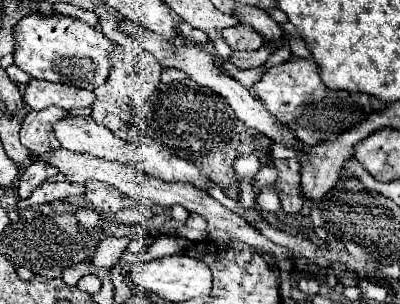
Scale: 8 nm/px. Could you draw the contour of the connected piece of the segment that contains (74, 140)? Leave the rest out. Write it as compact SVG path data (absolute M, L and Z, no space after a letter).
M67 116L65 120L53 124L55 128L55 136L59 138L61 146L67 148L67 150L73 150L73 152L87 152L87 154L93 154L93 156L99 156L103 160L117 160L125 166L131 166L135 168L137 172L145 172L147 176L153 176L153 178L159 178L159 180L165 180L165 182L185 182L185 184L191 184L199 190L207 190L207 186L211 184L211 180L191 162L175 156L167 146L155 142L153 138L141 138L141 140L135 140L135 142L125 142L121 138L117 138L109 128L93 122L91 118L83 118L83 116Z

